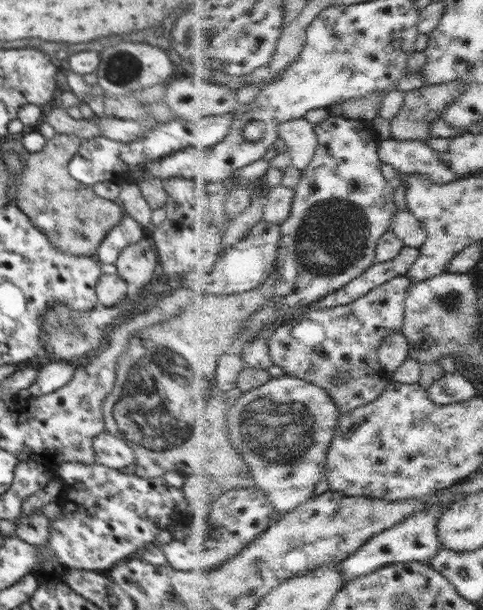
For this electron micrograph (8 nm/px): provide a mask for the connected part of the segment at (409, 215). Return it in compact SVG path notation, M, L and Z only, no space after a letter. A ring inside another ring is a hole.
M409 207L401 208L393 217L392 228L405 241L407 247L422 248L428 241L428 227Z

